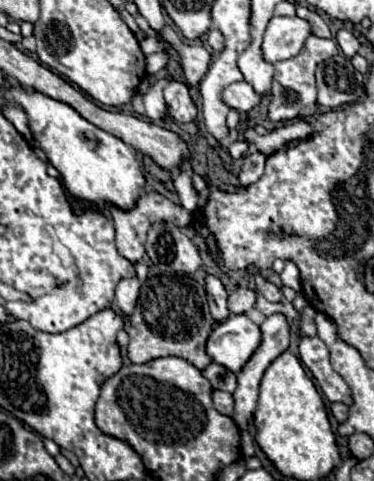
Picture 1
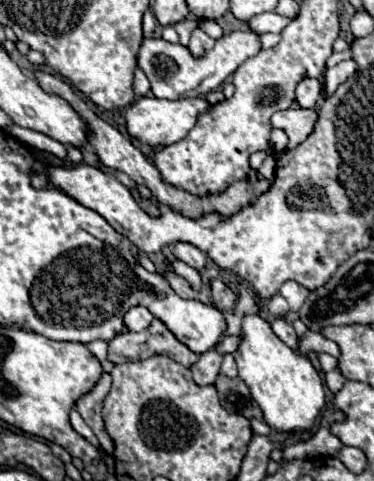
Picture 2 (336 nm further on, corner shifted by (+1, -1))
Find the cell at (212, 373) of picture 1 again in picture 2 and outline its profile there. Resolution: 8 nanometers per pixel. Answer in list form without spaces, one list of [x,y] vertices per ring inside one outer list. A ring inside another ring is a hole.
[[[220,374],[214,386],[218,388],[220,404],[224,406],[224,410],[228,410],[230,414],[240,414],[248,420],[252,418],[262,420],[262,410],[256,406],[254,398],[250,396],[248,386],[240,378],[228,378]]]

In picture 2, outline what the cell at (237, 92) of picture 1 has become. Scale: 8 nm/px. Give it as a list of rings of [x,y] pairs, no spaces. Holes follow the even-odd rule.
[[[142,96],[132,102],[132,106],[126,110],[126,132],[134,138],[138,138],[144,144],[150,146],[168,146],[174,142],[180,142],[188,136],[192,126],[196,124],[198,114],[208,108],[208,100],[198,98],[180,98],[180,100],[160,100],[154,96]]]

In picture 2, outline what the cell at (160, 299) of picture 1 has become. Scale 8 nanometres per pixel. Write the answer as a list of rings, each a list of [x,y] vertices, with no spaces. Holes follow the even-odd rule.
[[[154,320],[152,326],[138,334],[124,332],[108,342],[108,360],[114,364],[146,360],[154,354],[166,354],[182,366],[190,366],[198,360],[198,356],[180,344],[160,320]]]

